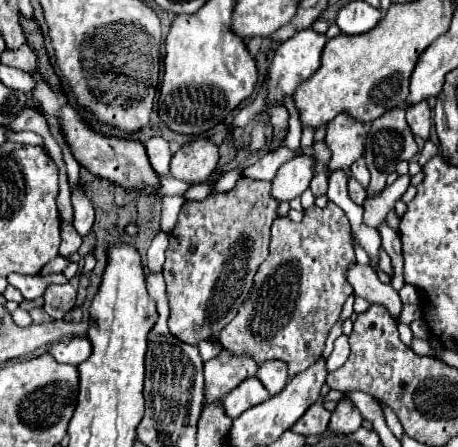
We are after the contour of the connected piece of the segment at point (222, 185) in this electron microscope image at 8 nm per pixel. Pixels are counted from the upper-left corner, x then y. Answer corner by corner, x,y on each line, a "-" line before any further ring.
232,170
232,172
228,172
228,174
224,174
220,180
218,180
218,184
212,188
214,192
210,192
210,194
218,194
218,192
228,192
230,188
234,188
234,184
236,184
236,180
240,178
240,170

